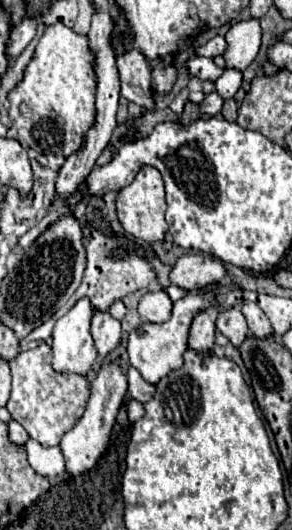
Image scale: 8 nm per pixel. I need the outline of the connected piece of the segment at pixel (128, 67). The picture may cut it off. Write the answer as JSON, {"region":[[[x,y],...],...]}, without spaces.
{"region":[[[131,50],[119,56],[117,68],[119,68],[119,80],[121,80],[121,96],[125,96],[129,102],[135,102],[147,110],[155,110],[155,100],[151,90],[151,72],[159,62],[161,58],[149,60],[139,50]]]}

